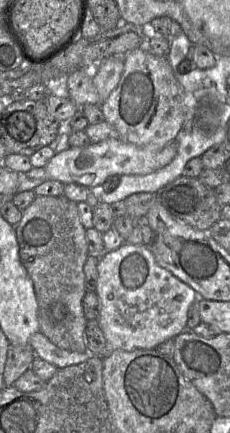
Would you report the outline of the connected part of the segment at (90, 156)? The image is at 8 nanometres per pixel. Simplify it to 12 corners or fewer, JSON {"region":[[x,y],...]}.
{"region":[[107,139],[56,153],[47,179],[100,189],[113,175],[170,163],[176,139],[147,149]]}

